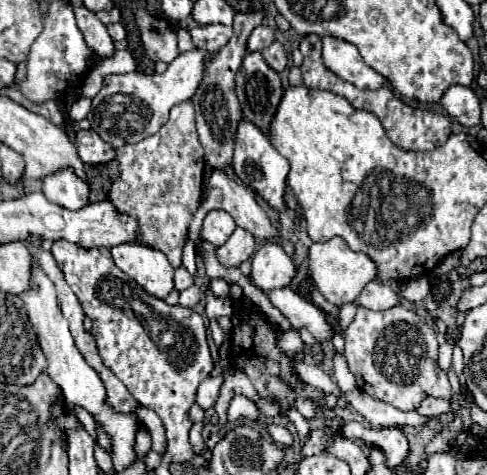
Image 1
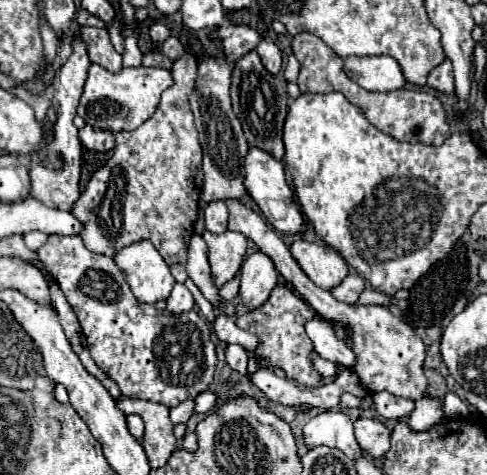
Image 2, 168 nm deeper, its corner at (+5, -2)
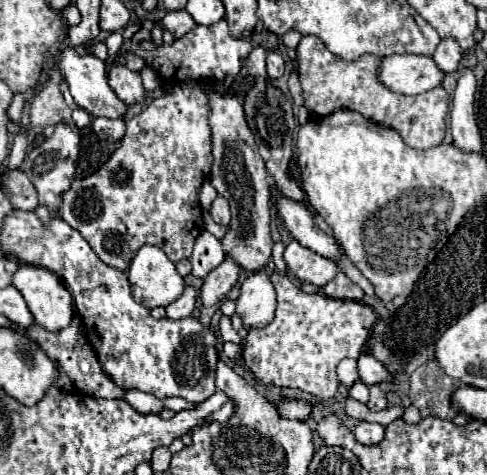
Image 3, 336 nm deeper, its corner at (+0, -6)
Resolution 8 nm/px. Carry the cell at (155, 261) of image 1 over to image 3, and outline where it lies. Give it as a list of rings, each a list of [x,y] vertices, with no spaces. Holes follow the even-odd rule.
[[[149,244],[137,250],[127,276],[133,298],[147,308],[165,308],[185,290],[185,280],[175,270],[175,264],[165,256],[163,250]]]

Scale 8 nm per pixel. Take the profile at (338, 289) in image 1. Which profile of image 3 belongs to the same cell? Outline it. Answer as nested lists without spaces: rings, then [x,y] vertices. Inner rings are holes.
[[[291,240],[285,246],[285,264],[287,264],[287,274],[295,276],[299,282],[309,282],[315,286],[325,286],[333,276],[339,272],[337,264],[333,260],[327,260],[309,248],[301,246],[297,240]]]

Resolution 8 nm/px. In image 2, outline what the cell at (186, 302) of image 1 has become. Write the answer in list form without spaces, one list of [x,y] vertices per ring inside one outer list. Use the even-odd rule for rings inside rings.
[[[176,284],[166,302],[168,302],[168,310],[172,314],[182,314],[186,310],[192,310],[192,306],[194,306],[194,298],[184,284]]]

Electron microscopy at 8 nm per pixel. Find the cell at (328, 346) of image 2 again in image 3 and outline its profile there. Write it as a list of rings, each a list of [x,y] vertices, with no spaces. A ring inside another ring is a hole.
[[[361,354],[359,376],[369,386],[373,386],[373,384],[385,384],[385,382],[387,384],[393,384],[395,382],[395,376],[379,360],[375,360],[369,354]]]

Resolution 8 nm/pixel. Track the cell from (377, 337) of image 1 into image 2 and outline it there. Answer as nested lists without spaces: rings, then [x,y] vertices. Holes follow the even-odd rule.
[[[226,200],[226,206],[230,210],[228,218],[228,230],[240,232],[246,238],[250,238],[264,254],[268,254],[276,266],[276,270],[286,278],[286,282],[294,288],[294,292],[314,308],[318,316],[324,320],[330,320],[334,324],[342,324],[342,328],[348,328],[350,336],[350,348],[356,354],[356,362],[350,368],[358,378],[360,384],[370,392],[390,392],[394,396],[402,398],[412,398],[420,400],[426,396],[428,388],[428,378],[424,374],[424,358],[426,358],[426,346],[422,338],[414,332],[414,328],[404,322],[402,318],[394,316],[388,308],[384,306],[350,306],[340,300],[334,300],[334,296],[322,288],[318,288],[298,266],[294,256],[290,254],[290,248],[284,244],[282,236],[276,234],[276,230],[268,224],[266,220],[254,212],[248,204],[240,200]]]

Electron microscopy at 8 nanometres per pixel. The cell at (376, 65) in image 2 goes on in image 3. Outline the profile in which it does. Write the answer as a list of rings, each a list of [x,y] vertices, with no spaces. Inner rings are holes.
[[[393,54],[383,58],[379,78],[393,92],[423,94],[441,86],[445,72],[439,72],[439,66],[431,56]]]

